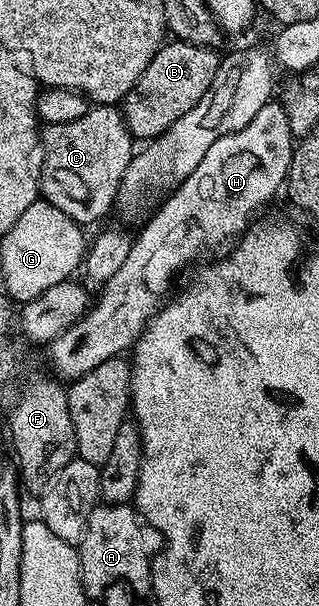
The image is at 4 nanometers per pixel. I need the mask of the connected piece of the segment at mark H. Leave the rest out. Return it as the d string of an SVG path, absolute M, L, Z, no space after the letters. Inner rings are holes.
M278 100L266 102L264 108L252 116L252 121L240 128L240 132L220 136L220 140L216 140L216 144L204 152L204 160L200 160L189 176L165 195L166 203L147 220L146 227L139 234L133 235L124 265L112 276L112 280L101 287L102 296L98 303L95 301L78 322L49 342L50 366L59 374L55 375L72 383L104 360L125 355L145 332L150 319L158 313L164 299L171 293L170 281L189 262L196 261L206 249L218 250L221 246L229 247L237 243L255 221L254 213L264 209L273 200L274 193L283 189L286 175L290 172L295 145L290 121L286 119L286 108Z

